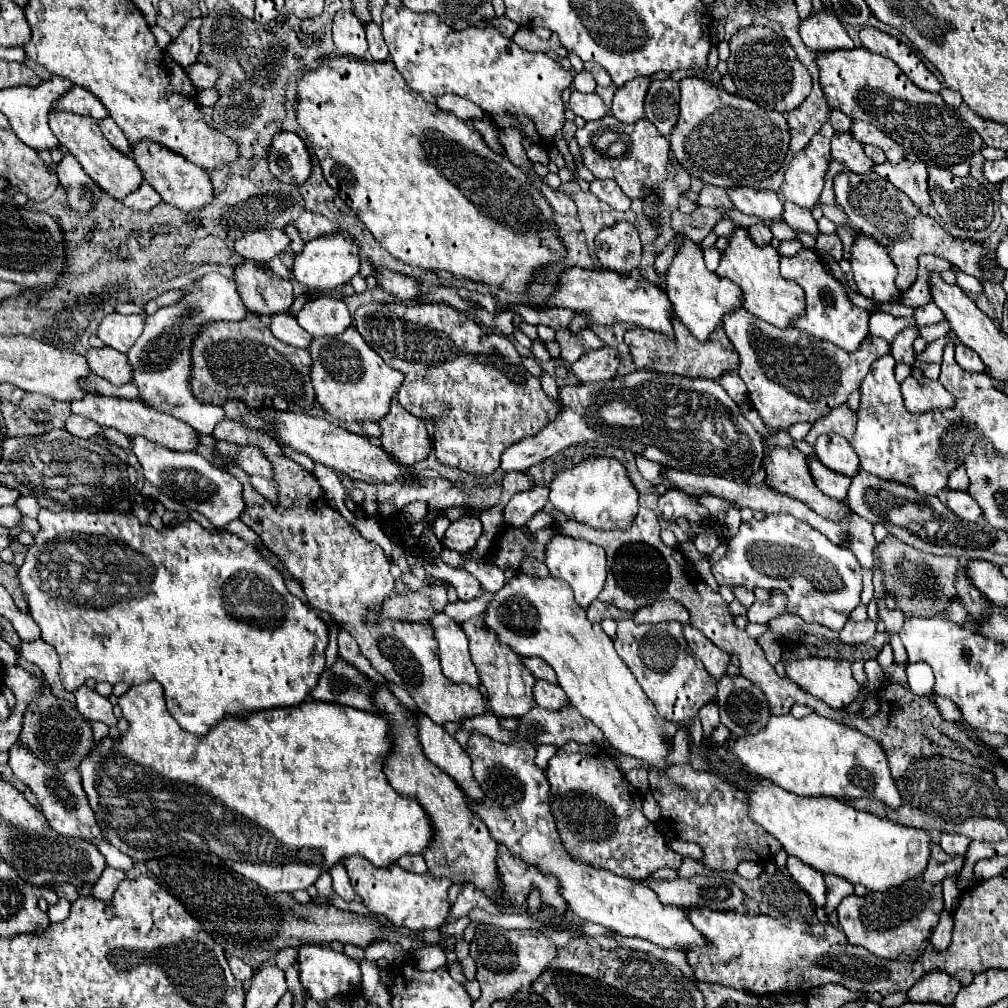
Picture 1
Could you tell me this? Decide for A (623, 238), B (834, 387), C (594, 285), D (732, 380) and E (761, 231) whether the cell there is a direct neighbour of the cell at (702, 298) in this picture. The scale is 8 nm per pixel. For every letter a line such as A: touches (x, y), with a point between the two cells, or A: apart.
A: apart
B: touches (727, 313)
C: touches (669, 300)
D: apart
E: apart

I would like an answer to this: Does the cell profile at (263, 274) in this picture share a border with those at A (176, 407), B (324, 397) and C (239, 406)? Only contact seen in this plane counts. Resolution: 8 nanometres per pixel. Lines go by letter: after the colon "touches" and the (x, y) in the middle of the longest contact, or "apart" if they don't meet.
A: touches (239, 294)
B: apart
C: apart

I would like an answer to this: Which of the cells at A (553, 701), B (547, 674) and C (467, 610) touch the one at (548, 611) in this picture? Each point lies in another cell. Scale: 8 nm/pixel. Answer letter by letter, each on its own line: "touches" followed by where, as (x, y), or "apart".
A: touches (565, 693)
B: touches (546, 662)
C: touches (488, 604)

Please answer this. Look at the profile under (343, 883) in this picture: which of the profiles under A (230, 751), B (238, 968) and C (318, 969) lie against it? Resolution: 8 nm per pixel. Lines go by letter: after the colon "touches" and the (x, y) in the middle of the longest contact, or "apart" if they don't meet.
A: touches (333, 865)
B: apart
C: apart

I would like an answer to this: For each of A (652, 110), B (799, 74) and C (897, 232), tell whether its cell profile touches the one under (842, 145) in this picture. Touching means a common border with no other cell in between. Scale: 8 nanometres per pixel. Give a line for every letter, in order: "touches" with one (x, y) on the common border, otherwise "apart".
A: apart
B: apart
C: touches (858, 173)

